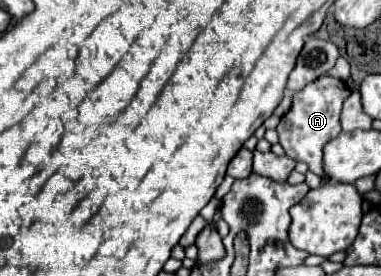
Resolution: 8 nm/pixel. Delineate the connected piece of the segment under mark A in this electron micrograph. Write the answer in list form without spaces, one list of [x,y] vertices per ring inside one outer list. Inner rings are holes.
[[[323,76],[311,84],[307,84],[301,92],[295,92],[293,96],[293,104],[291,110],[281,118],[277,132],[279,132],[279,144],[283,146],[285,154],[289,158],[293,158],[295,162],[305,162],[309,166],[311,172],[319,174],[321,178],[325,178],[323,172],[323,146],[341,132],[341,124],[339,124],[339,114],[341,114],[341,106],[345,102],[345,98],[349,96],[349,88],[343,80],[339,78],[331,78],[331,76]]]

